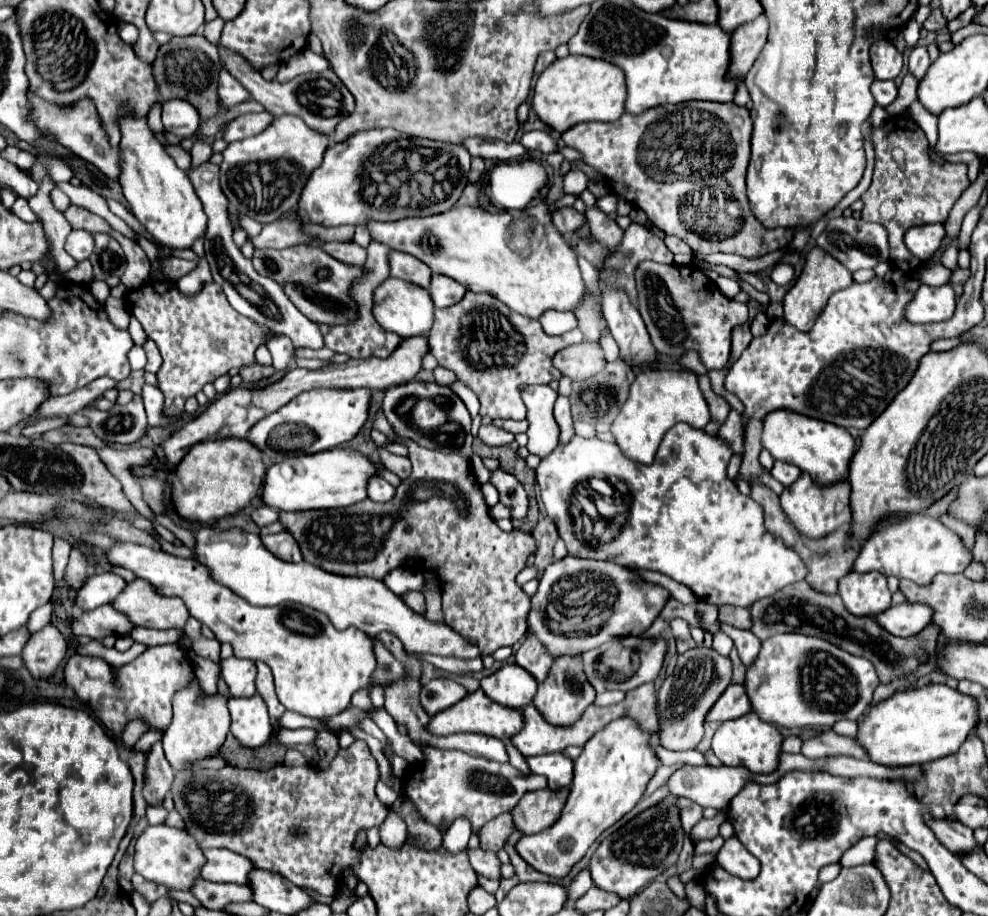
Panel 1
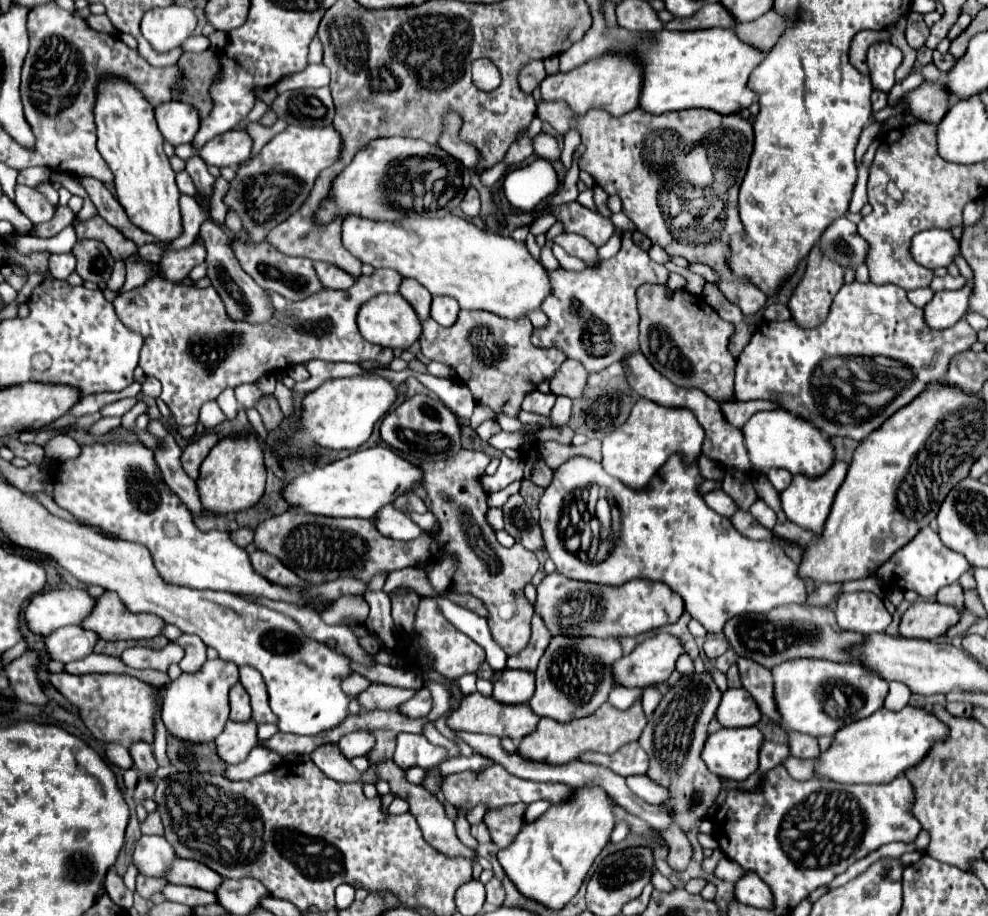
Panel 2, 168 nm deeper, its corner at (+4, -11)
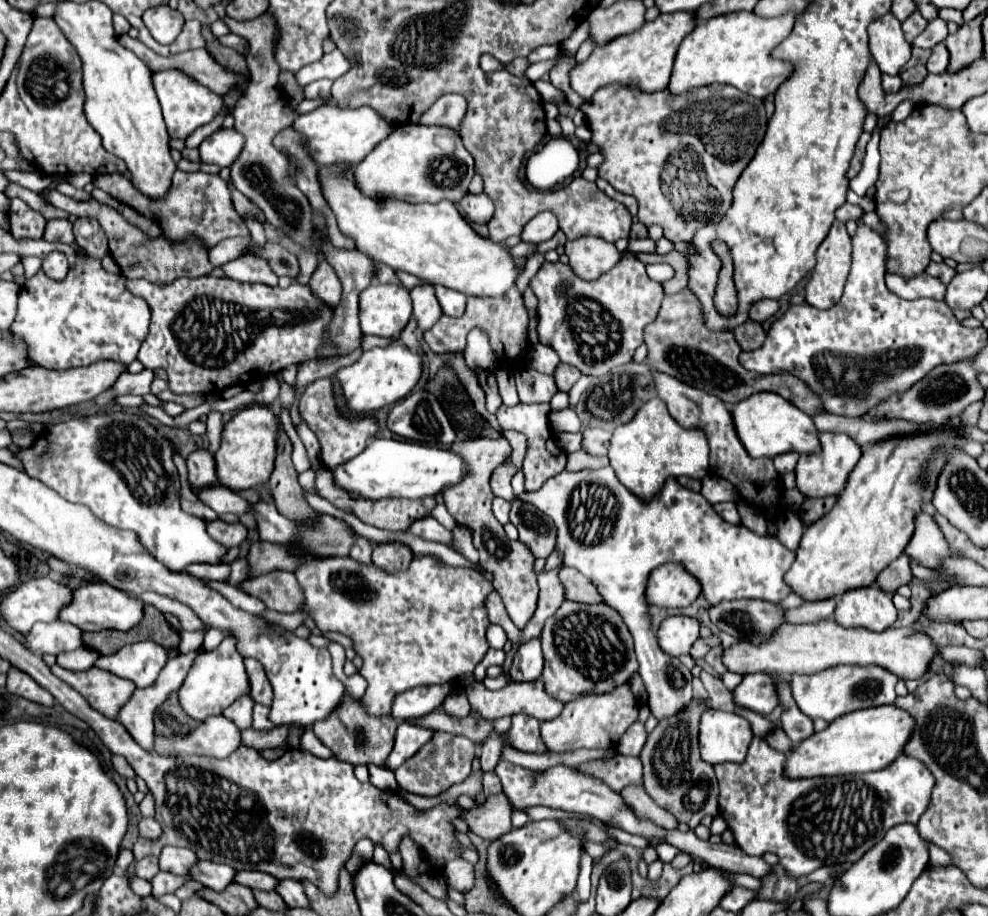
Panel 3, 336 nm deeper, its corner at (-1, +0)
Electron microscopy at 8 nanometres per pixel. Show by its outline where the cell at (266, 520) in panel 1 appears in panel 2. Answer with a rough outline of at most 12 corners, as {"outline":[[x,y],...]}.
{"outline":[[242,526],[232,532],[238,546],[246,546],[254,540],[254,528]]}

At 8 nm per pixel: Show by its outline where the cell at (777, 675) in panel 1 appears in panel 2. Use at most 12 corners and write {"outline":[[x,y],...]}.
{"outline":[[812,658],[772,668],[786,732],[814,738],[882,708],[888,682]]}

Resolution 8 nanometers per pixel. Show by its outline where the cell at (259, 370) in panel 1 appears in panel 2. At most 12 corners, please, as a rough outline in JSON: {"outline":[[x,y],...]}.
{"outline":[[274,394],[256,402],[266,430],[278,428],[282,420]]}

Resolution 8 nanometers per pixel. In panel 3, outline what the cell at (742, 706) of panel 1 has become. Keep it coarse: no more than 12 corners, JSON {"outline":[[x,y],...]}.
{"outline":[[745,675],[735,705],[769,715],[779,705],[777,679]]}

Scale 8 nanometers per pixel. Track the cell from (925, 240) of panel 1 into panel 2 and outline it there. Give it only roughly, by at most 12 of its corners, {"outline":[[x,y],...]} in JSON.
{"outline":[[924,230],[910,254],[920,266],[950,266],[960,246],[950,230]]}

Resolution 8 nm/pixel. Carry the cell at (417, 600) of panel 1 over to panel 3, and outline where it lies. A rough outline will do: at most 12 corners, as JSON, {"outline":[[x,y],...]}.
{"outline":[[403,543],[373,547],[373,563],[401,571],[413,559]]}

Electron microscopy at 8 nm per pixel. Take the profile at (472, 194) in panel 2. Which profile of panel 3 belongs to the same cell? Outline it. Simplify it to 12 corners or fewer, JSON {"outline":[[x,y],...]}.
{"outline":[[467,193],[461,211],[469,221],[485,225],[493,217],[493,201]]}

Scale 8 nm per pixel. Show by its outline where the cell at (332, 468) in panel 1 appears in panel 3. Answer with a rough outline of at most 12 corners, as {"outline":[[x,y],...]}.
{"outline":[[373,439],[335,469],[365,499],[425,499],[469,469],[449,449]]}

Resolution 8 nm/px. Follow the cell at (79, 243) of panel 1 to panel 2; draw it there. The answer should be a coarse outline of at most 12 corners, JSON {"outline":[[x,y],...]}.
{"outline":[[52,254],[48,266],[56,280],[66,280],[76,268],[76,256]]}

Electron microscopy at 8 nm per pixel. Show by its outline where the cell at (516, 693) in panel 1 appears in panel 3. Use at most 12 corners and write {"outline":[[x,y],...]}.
{"outline":[[541,641],[519,647],[513,681],[535,681],[543,671]]}

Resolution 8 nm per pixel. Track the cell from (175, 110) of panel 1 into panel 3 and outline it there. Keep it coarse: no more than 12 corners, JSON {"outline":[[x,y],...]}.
{"outline":[[183,71],[153,73],[167,131],[185,139],[229,113]]}

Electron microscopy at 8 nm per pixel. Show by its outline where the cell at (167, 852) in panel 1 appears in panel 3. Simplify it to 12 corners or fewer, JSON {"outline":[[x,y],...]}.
{"outline":[[141,819],[139,833],[147,839],[161,835],[155,819]]}

